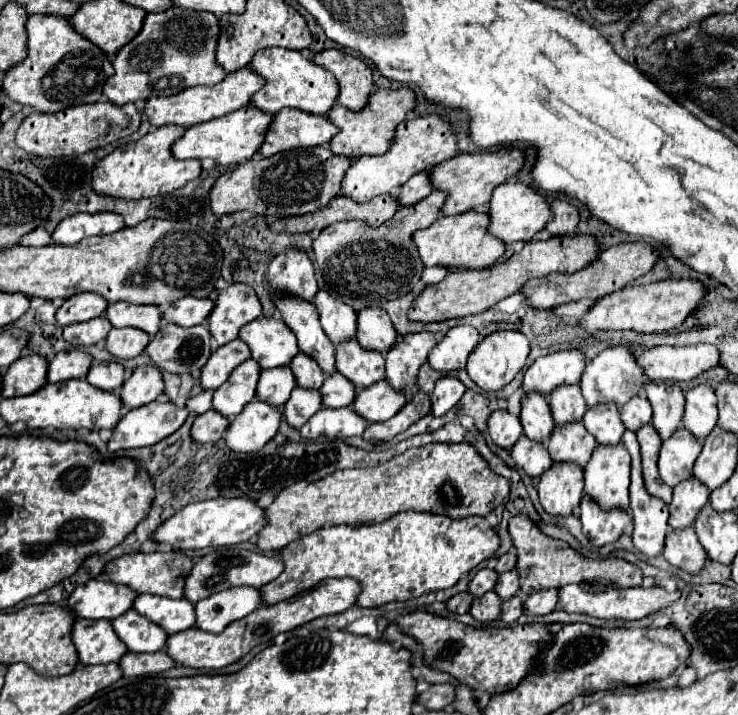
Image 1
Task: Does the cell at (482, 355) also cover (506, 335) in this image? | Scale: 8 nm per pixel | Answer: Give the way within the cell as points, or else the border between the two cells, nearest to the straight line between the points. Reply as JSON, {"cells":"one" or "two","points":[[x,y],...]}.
{"cells":"one","points":[[492,355]]}

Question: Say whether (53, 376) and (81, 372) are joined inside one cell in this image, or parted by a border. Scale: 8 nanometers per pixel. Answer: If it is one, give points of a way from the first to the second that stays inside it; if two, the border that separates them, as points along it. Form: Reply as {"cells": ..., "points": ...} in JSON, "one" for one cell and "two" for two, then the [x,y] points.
{"cells":"one","points":[[55,369]]}

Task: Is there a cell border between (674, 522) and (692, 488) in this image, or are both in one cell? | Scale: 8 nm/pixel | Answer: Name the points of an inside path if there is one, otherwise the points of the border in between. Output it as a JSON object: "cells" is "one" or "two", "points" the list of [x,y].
{"cells":"one","points":[[687,505]]}

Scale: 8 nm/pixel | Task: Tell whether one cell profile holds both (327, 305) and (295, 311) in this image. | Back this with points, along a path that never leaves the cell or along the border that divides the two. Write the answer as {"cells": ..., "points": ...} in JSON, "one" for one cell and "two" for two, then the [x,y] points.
{"cells":"two","points":[[313,301],[318,310],[324,333],[329,337],[332,345],[336,347]]}

